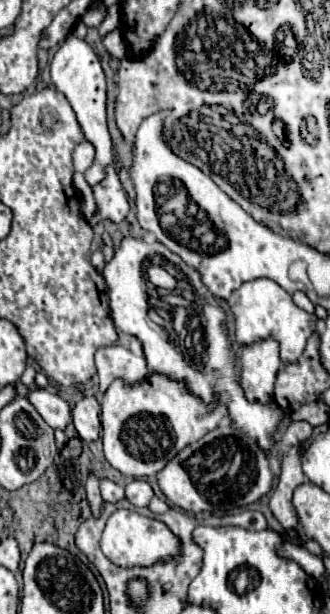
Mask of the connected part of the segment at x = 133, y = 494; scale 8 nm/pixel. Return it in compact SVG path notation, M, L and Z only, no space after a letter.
M134 480L126 486L126 498L134 504L134 506L148 506L148 502L152 500L154 492L150 488L148 482L144 480Z

